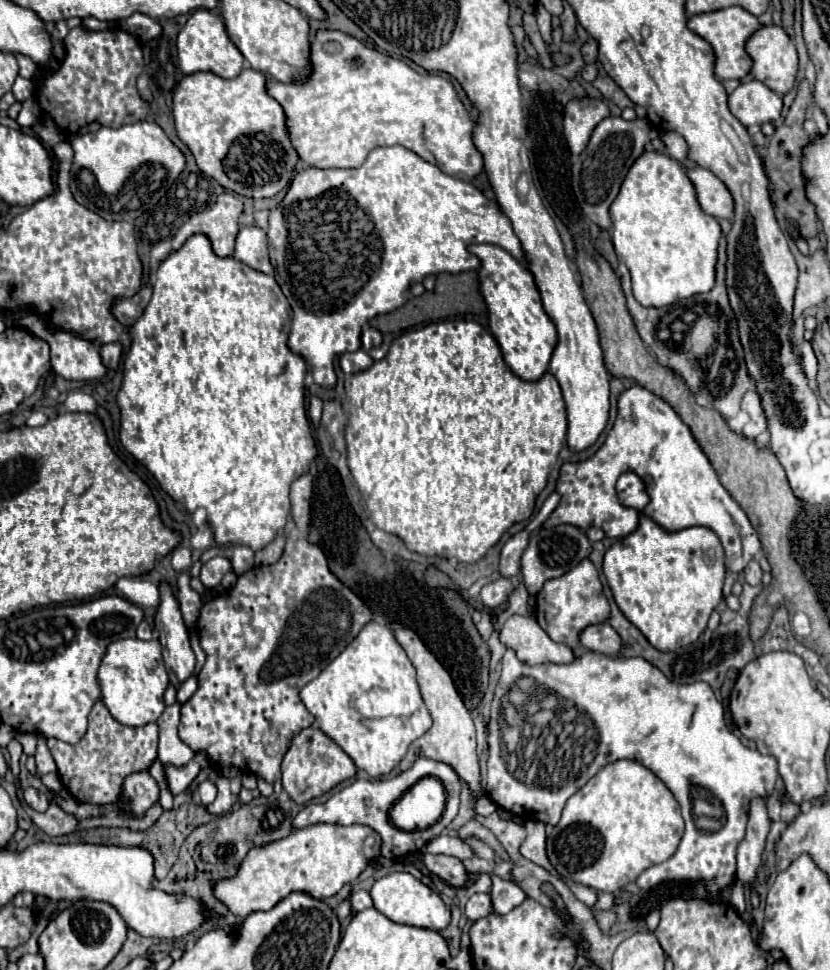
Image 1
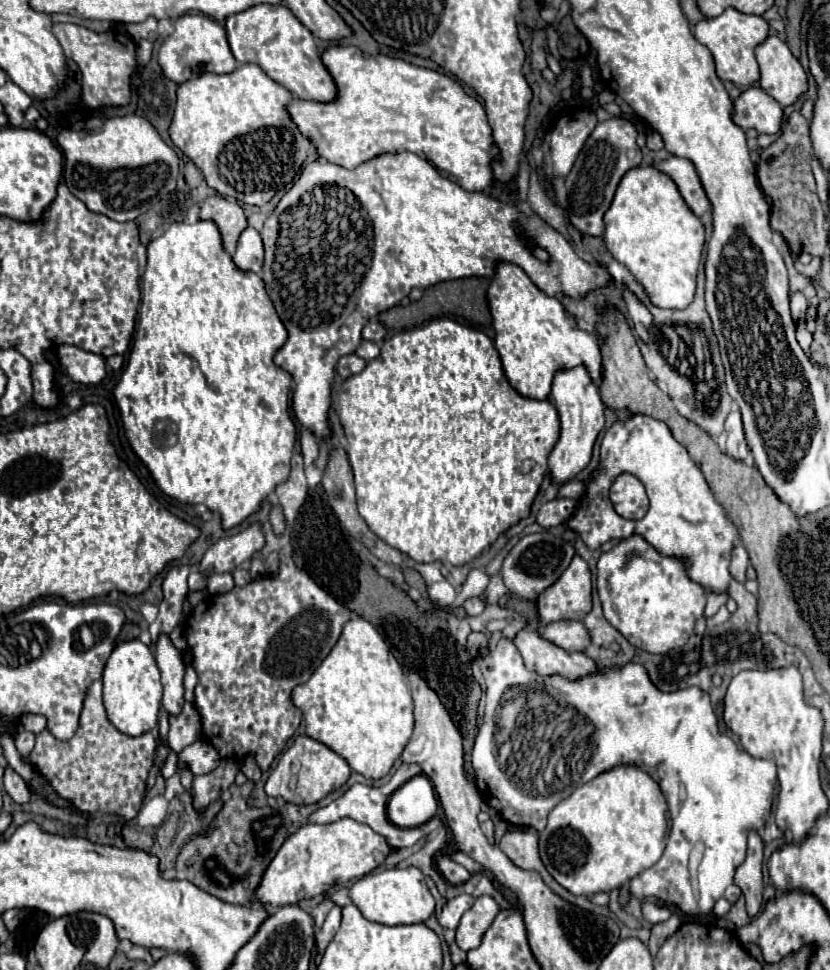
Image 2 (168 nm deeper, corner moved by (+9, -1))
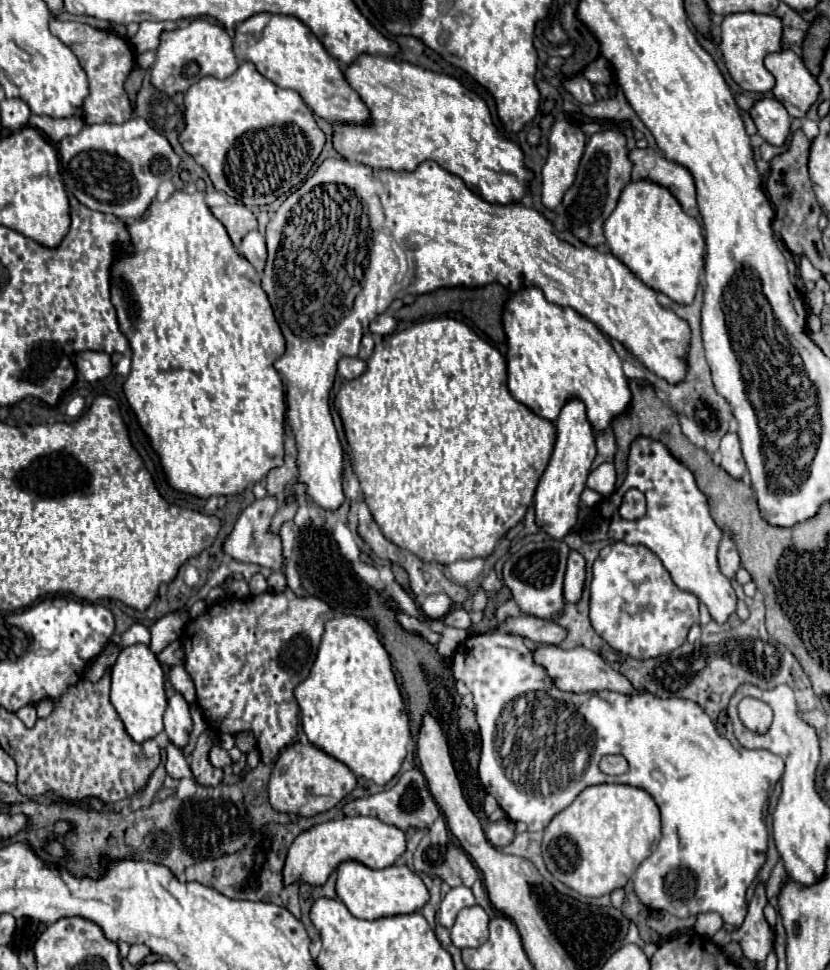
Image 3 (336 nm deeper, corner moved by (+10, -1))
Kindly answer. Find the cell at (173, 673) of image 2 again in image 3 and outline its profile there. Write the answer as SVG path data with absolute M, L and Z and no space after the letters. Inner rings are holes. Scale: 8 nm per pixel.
M174 691L168 697L168 707L164 713L164 731L170 737L170 741L178 747L184 747L188 743L190 731L192 731L192 719L190 719L190 707L182 693Z

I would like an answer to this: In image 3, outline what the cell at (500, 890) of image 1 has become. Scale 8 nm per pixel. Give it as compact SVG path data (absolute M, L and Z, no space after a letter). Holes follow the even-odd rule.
M480 905L466 907L458 913L454 927L450 929L450 939L458 949L480 947L488 941L488 913Z

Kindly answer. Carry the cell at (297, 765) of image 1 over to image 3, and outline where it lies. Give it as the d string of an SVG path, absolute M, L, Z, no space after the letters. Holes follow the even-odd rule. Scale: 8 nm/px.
M298 741L286 747L276 759L272 777L268 781L268 795L276 811L312 817L316 813L332 809L354 787L356 787L356 777L342 761L338 761L336 757L328 755L326 751L318 749L312 743Z

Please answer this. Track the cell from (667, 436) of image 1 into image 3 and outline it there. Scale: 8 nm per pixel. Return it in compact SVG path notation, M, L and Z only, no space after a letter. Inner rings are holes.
M642 435L630 445L628 473L622 487L592 507L588 527L582 527L578 535L586 543L610 539L644 545L660 557L680 589L694 593L708 607L714 621L724 623L736 611L734 589L730 579L720 573L716 557L724 533L712 519L708 511L708 499L698 489L694 473L682 461L678 461L662 441ZM630 487L640 489L648 501L648 511L638 521L626 521L618 515L622 495Z

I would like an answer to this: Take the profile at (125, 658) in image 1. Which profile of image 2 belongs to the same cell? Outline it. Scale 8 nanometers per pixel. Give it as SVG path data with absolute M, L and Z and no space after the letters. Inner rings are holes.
M139 639L119 643L107 659L103 671L103 701L109 721L129 737L139 737L147 731L153 731L159 723L161 697L163 687L159 681L159 667L149 645L141 643Z

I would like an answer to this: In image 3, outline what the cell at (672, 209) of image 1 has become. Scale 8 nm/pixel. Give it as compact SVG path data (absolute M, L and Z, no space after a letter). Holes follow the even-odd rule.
M638 179L638 181L628 183L624 187L624 191L620 193L616 209L604 221L604 235L606 235L606 245L610 247L612 255L616 259L624 261L624 265L628 265L628 269L644 285L668 295L678 305L692 303L696 289L698 289L698 283L700 283L700 271L704 267L704 247L706 245L704 245L700 223L682 211L680 203L666 187L662 187L654 181L648 181L648 179Z

